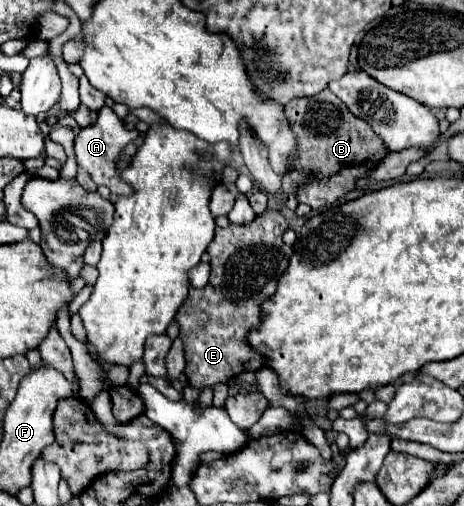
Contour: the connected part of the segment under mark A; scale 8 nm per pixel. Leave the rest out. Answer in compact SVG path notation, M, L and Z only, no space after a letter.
M102 107L98 111L98 121L90 127L84 127L80 129L80 133L76 135L74 139L74 155L76 155L76 163L80 169L84 169L92 181L96 185L106 185L114 195L128 195L130 189L128 185L120 179L118 175L118 169L116 169L116 161L118 161L118 155L120 151L138 137L138 131L136 129L126 129L122 119L110 109L110 107Z

